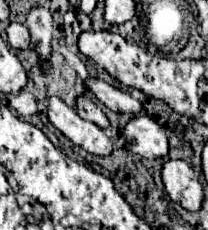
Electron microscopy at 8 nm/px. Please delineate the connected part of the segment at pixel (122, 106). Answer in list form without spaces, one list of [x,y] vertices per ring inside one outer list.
[[[96,77],[86,79],[84,83],[96,95],[96,99],[102,101],[114,113],[134,113],[136,115],[142,111],[142,101],[134,99],[128,91],[120,91],[120,89],[108,85]]]

